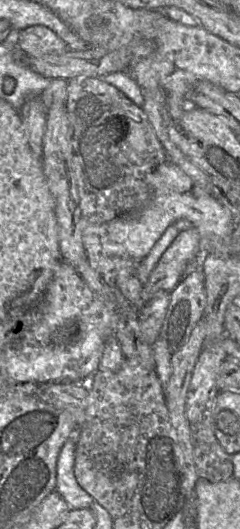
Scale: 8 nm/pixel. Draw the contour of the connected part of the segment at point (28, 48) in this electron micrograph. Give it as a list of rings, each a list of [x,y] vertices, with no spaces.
[[[33,25],[21,30],[18,33],[17,45],[20,51],[36,58],[69,50],[62,39],[42,25]]]

